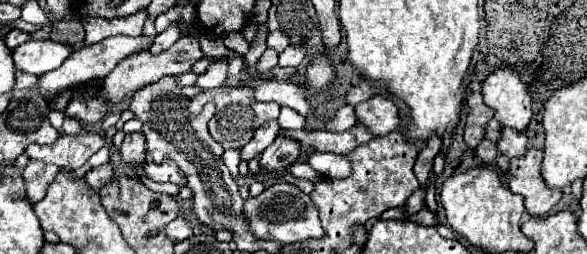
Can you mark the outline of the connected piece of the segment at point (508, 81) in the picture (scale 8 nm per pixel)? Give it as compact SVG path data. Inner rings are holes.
M501 67L493 71L483 83L483 101L489 105L501 127L525 131L531 121L531 97L515 71Z

